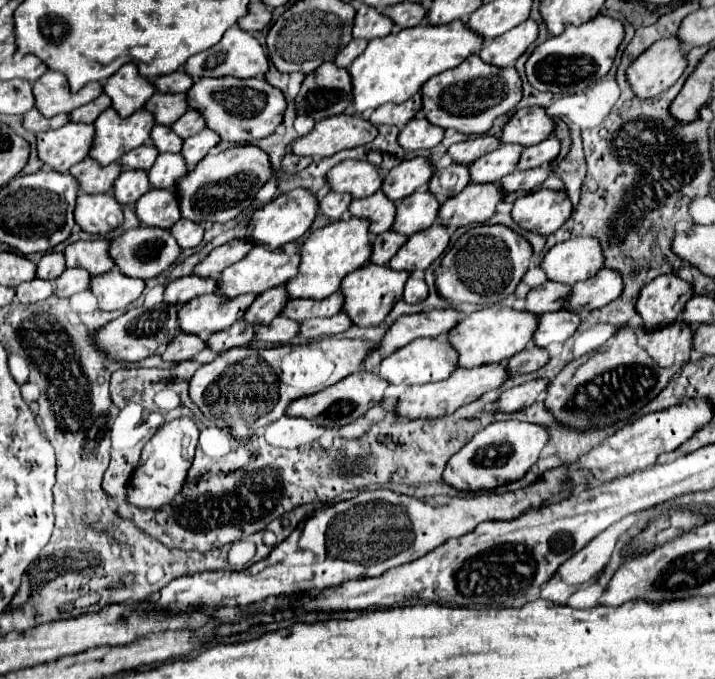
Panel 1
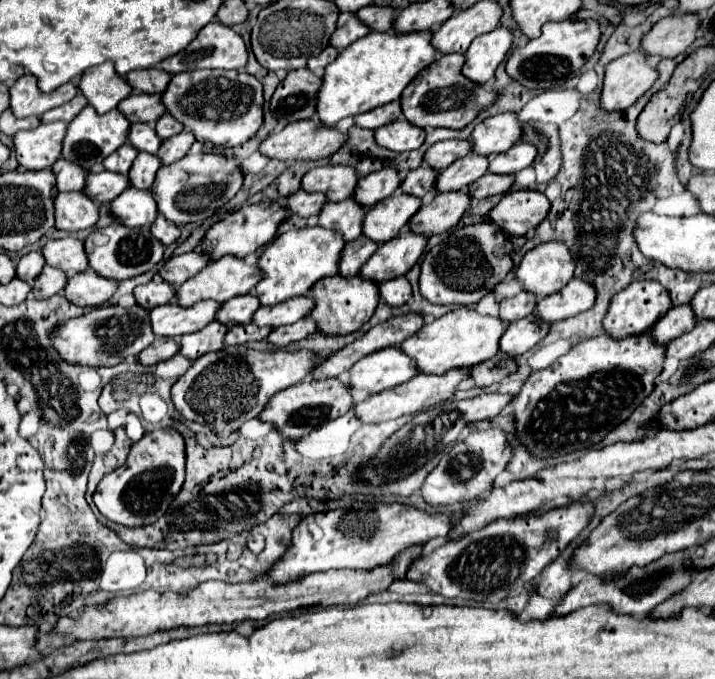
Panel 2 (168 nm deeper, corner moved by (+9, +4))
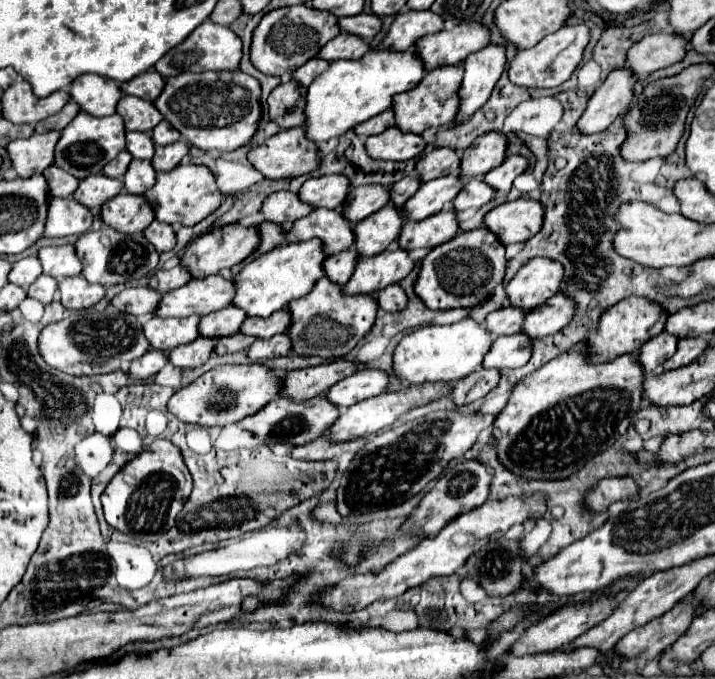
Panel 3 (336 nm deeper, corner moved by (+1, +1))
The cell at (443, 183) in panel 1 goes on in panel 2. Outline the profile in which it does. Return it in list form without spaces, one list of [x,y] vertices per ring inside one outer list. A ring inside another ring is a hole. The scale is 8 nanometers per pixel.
[[[419,167],[407,175],[407,179],[401,183],[401,189],[415,197],[425,197],[429,193],[437,193],[437,189],[435,189],[437,175],[439,175],[439,171],[435,171],[431,167]]]

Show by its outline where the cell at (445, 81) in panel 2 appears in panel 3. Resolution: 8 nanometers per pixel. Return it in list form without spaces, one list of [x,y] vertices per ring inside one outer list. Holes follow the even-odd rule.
[[[443,66],[439,70],[431,70],[423,76],[423,80],[415,86],[415,90],[403,92],[403,94],[395,94],[393,98],[393,112],[395,112],[395,120],[397,126],[403,132],[413,132],[413,134],[421,134],[427,128],[443,128],[449,126],[457,114],[459,108],[459,82],[463,78],[463,68],[461,66]]]

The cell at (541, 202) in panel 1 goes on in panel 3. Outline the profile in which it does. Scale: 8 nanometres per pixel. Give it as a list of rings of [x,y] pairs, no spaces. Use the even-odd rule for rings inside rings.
[[[519,198],[493,208],[485,214],[483,222],[503,246],[527,242],[541,230],[543,206],[531,198]]]

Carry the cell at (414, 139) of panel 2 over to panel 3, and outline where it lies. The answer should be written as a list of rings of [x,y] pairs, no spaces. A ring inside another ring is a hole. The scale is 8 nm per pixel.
[[[389,128],[381,134],[365,138],[365,150],[375,160],[409,160],[425,150],[427,142],[419,134],[403,134],[399,128]]]

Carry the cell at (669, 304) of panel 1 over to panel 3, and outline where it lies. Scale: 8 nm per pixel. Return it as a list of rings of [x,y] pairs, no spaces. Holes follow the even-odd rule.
[[[627,298],[627,302],[619,302],[619,306],[611,306],[611,310],[601,314],[597,332],[589,336],[589,352],[597,354],[597,358],[591,356],[593,364],[611,362],[623,354],[631,354],[639,350],[647,340],[663,332],[665,320],[667,320],[667,312],[659,304],[647,302],[647,298]]]

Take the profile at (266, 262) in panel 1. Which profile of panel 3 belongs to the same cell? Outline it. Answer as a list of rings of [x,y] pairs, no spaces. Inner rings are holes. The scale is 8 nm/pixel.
[[[207,276],[189,280],[185,286],[165,292],[155,308],[159,318],[187,318],[187,316],[207,316],[231,304],[235,286],[229,276]]]

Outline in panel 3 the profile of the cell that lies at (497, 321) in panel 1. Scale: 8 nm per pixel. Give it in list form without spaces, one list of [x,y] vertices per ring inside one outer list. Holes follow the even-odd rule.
[[[465,318],[461,322],[449,326],[421,326],[401,338],[393,354],[393,372],[397,378],[407,380],[411,386],[427,384],[427,382],[447,382],[453,384],[473,370],[477,370],[483,362],[483,354],[491,346],[493,338],[483,330],[475,320]]]

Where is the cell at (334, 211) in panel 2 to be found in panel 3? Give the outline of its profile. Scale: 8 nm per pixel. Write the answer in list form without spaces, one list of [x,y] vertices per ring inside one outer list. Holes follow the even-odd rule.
[[[315,208],[311,214],[295,220],[285,230],[285,236],[295,236],[297,240],[319,238],[323,242],[323,252],[327,256],[347,250],[355,242],[351,224],[343,218],[341,210],[327,208]]]

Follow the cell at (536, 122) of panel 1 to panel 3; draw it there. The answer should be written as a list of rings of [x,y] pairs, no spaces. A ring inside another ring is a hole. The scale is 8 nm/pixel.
[[[489,132],[463,150],[461,154],[461,180],[469,180],[473,176],[483,176],[495,166],[499,166],[505,160],[505,150],[507,150],[507,138],[501,132]]]

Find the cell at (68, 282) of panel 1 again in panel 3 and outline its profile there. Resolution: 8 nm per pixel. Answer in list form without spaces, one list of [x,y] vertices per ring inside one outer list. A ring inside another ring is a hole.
[[[39,276],[27,290],[29,298],[39,300],[41,304],[49,304],[55,298],[57,292],[57,282],[51,276]]]

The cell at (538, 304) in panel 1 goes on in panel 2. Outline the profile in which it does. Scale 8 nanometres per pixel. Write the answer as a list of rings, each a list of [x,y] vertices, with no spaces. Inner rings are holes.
[[[523,291],[515,297],[509,297],[509,299],[503,299],[501,301],[501,311],[499,311],[499,317],[507,323],[511,321],[517,321],[517,319],[523,319],[527,317],[529,313],[535,311],[537,307],[537,295],[531,293],[531,291]]]

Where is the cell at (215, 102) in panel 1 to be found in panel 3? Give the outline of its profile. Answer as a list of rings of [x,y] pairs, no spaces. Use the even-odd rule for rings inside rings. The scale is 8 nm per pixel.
[[[223,70],[223,72],[183,72],[179,76],[173,76],[173,78],[167,78],[165,80],[165,88],[163,92],[155,98],[155,108],[163,114],[163,118],[175,128],[181,132],[181,136],[191,144],[191,146],[197,146],[205,152],[209,150],[215,150],[215,152],[233,152],[241,146],[245,146],[255,130],[257,130],[257,124],[259,124],[259,118],[261,118],[261,106],[259,106],[259,96],[261,96],[261,90],[259,90],[259,82],[249,76],[249,74],[243,74],[241,70]]]

